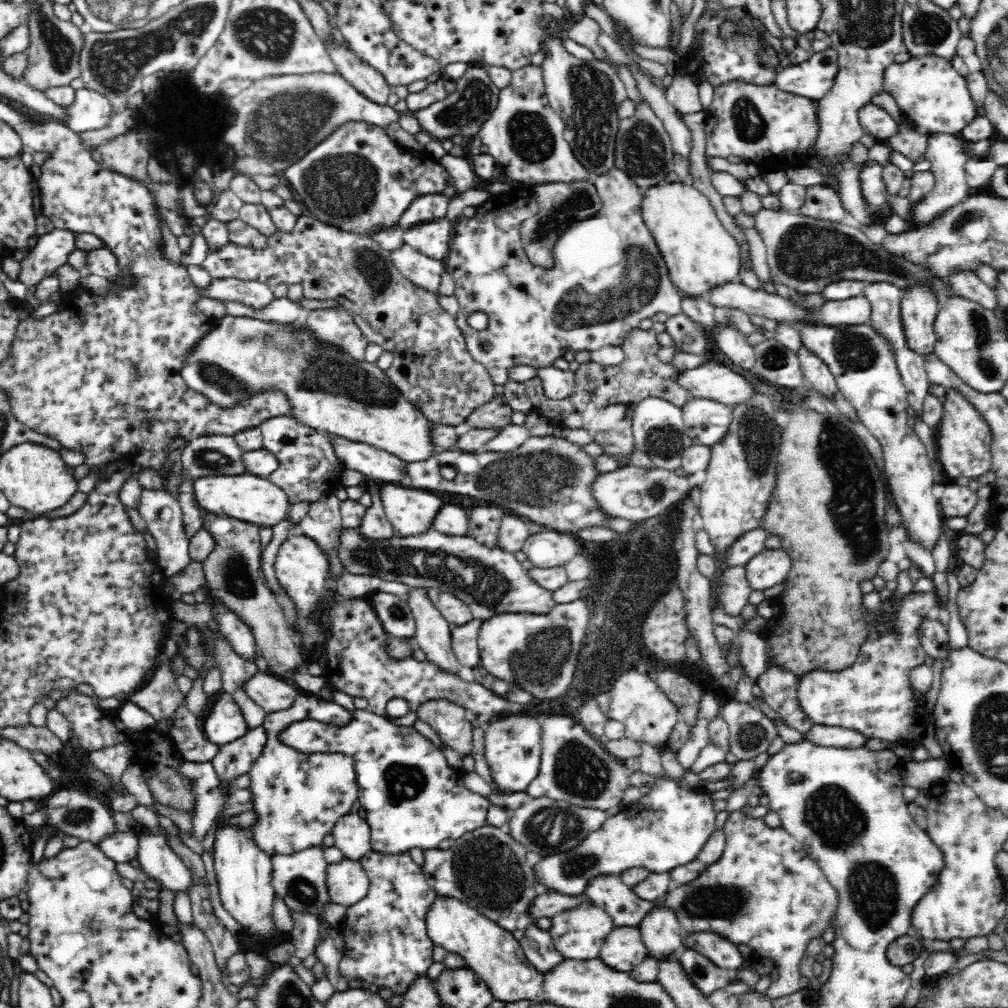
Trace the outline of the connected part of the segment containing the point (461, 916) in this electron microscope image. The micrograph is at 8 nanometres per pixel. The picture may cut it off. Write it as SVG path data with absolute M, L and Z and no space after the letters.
M437 896L434 903L428 906L426 914L426 930L428 937L434 944L438 944L445 951L455 952L465 960L465 963L487 984L495 1000L500 1002L518 1002L518 1000L540 1001L543 985L543 974L528 961L519 941L500 925L480 914L456 898Z

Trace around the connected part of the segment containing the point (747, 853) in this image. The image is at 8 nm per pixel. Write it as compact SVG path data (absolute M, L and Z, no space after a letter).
M740 809L730 813L722 831L726 840L722 856L708 864L696 880L673 885L661 899L662 905L674 911L681 927L689 934L712 932L734 944L746 944L762 956L770 956L779 966L780 981L771 984L766 995L772 998L786 996L801 988L800 960L810 940L822 936L834 916L838 893L802 844L781 826L770 828L763 818L752 818Z

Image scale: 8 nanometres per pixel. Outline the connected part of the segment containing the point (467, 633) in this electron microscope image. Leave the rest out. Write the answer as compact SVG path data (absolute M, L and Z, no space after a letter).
M475 619L450 629L452 651L463 667L472 669L481 663L480 648L477 646L480 626L482 621Z

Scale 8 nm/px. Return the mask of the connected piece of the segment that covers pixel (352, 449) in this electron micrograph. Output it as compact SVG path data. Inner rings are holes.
M328 434L328 437L332 441L334 452L346 468L361 472L370 480L379 483L392 482L410 486L405 460L370 444L346 440L333 434Z

